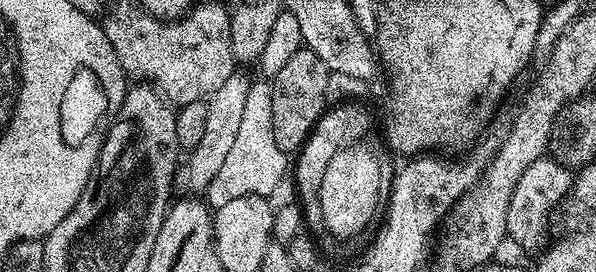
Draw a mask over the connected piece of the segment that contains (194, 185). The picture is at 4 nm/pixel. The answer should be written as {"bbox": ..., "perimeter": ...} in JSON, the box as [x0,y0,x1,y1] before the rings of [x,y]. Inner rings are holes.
{"bbox":[174,71,250,195],"perimeter":[[[237,71],[214,91],[212,96],[207,98],[208,110],[206,111],[206,131],[202,135],[202,140],[198,147],[194,147],[187,154],[188,165],[181,164],[176,171],[176,180],[174,182],[177,190],[181,189],[184,195],[200,195],[208,188],[208,184],[218,175],[222,168],[222,162],[230,151],[234,139],[238,139],[238,131],[242,124],[242,115],[245,113],[246,99],[250,92],[248,81],[242,75],[243,72]]]}

